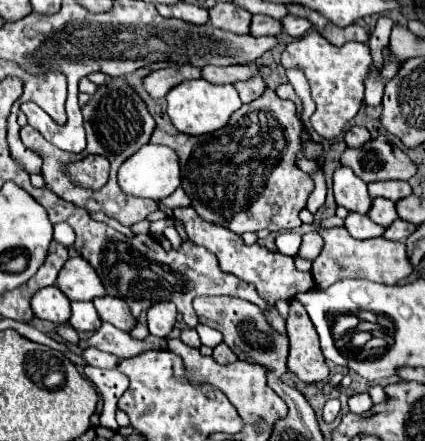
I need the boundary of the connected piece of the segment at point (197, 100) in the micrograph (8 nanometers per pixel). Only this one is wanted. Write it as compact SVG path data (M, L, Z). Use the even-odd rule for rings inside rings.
M204 78L182 82L180 86L176 86L168 92L166 100L168 100L168 116L170 116L172 124L176 126L176 130L184 132L184 134L192 134L192 136L210 134L210 132L224 128L228 124L230 116L242 106L238 92L232 84L216 86L216 84L208 84Z

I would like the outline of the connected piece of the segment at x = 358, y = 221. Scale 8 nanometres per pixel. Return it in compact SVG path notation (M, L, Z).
M356 212L348 214L346 230L358 240L368 240L368 238L376 238L376 236L384 234L384 228L380 224L372 222L368 216L362 216L362 214L356 214Z

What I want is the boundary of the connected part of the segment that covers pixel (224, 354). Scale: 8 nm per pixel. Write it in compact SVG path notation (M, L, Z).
M222 342L222 344L218 344L216 348L214 348L214 352L212 352L212 358L216 360L216 362L222 362L222 364L230 364L230 362L236 362L238 358L236 358L236 354Z

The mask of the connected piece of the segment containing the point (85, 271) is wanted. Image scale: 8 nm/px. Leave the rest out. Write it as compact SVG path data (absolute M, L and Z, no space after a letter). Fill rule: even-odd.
M80 256L66 260L66 264L58 274L58 288L70 300L82 300L82 302L106 294L96 270Z

